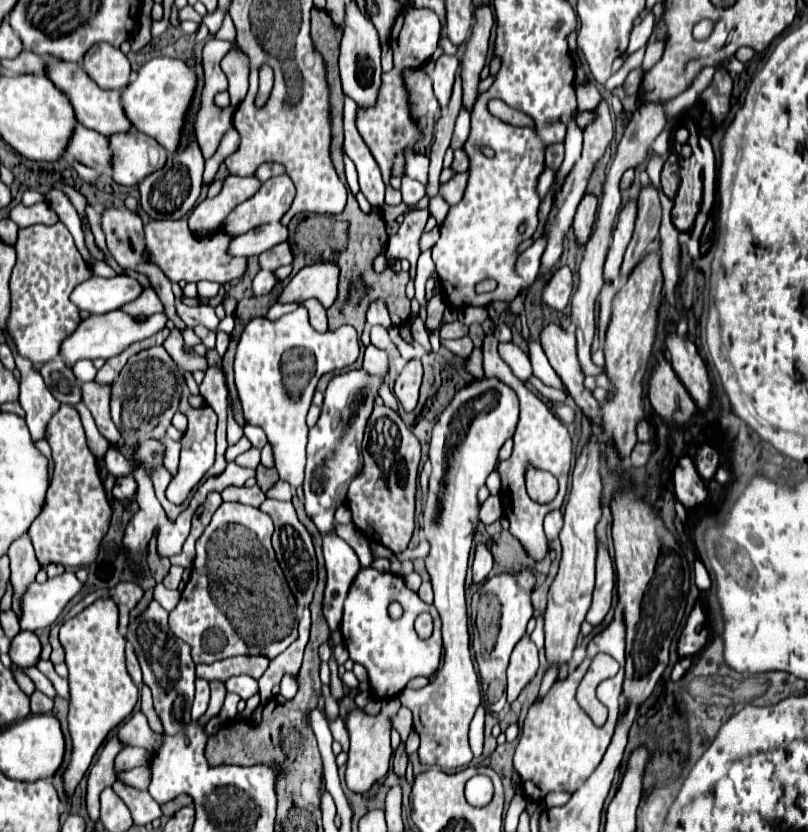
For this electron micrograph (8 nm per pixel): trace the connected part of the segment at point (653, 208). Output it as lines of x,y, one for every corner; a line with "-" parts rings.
653,184
641,186
639,198
637,198
637,220
635,220
635,232
627,246
625,260
621,266
621,282
627,280
629,272
641,262
641,258
647,254
649,244
659,236
659,224
661,224
661,204
659,204
659,190

